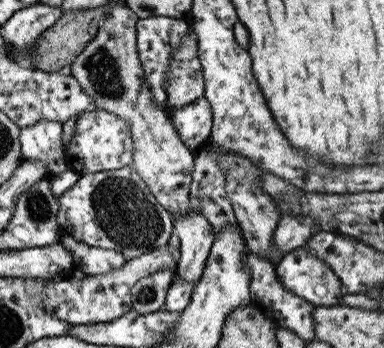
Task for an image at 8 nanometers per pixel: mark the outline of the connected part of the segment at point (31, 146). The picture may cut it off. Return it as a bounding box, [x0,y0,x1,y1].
[20,121,69,174]

